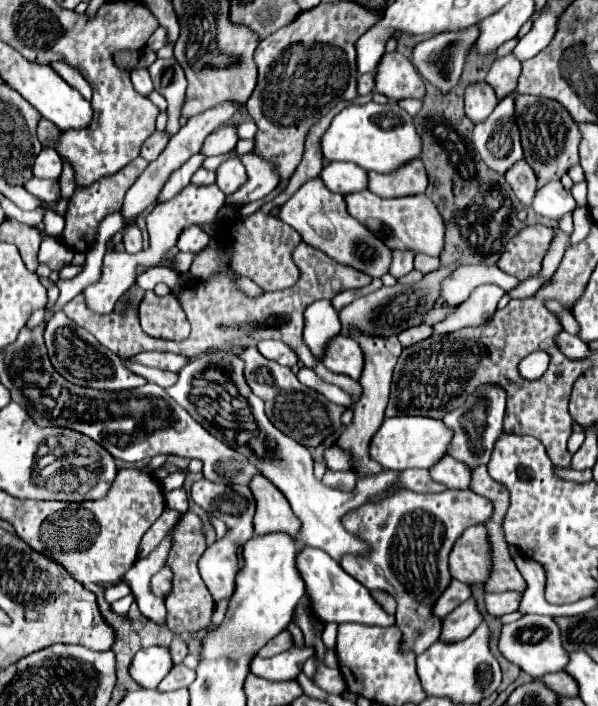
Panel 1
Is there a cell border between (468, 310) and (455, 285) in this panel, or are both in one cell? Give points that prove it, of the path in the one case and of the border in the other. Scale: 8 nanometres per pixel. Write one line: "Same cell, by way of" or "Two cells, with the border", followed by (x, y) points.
Two cells, with the border (457, 305), (462, 304), (476, 288), (483, 285), (499, 286), (505, 293)

